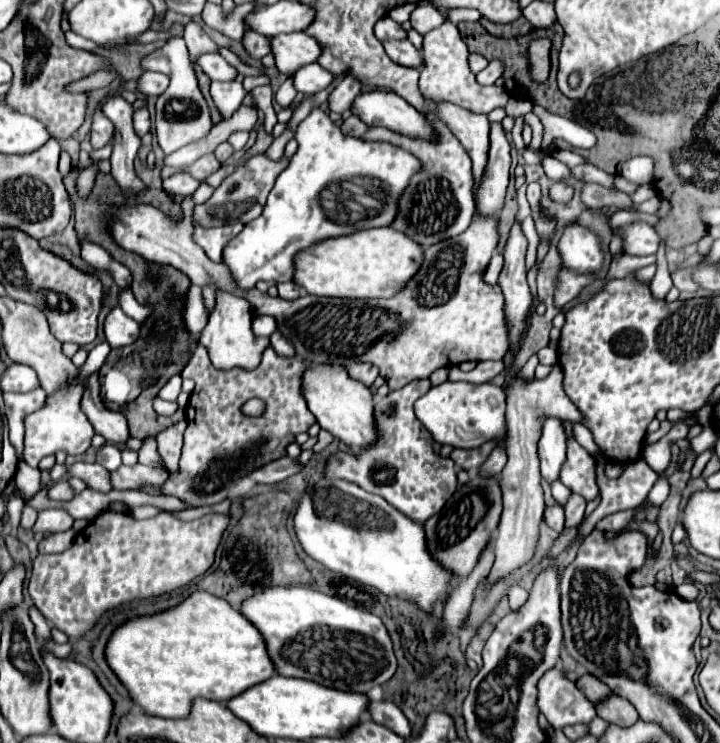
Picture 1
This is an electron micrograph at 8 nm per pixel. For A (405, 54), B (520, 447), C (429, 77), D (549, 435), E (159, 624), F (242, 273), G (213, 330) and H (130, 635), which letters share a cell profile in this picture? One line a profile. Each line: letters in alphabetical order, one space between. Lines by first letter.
A
B
C
D
E H
F
G

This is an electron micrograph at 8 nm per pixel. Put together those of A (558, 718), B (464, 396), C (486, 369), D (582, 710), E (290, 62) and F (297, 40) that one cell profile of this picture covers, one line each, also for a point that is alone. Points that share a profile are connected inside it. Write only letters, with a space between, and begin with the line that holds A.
A D
B
C
E F

